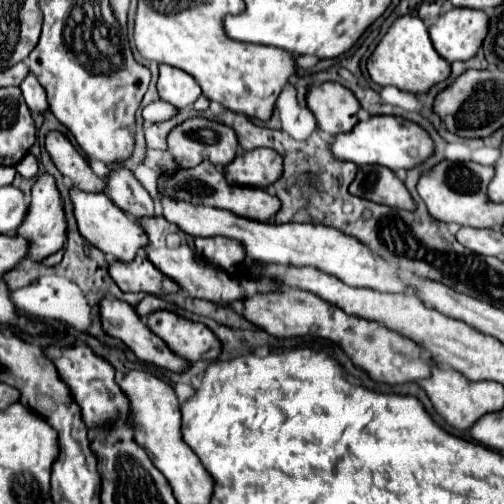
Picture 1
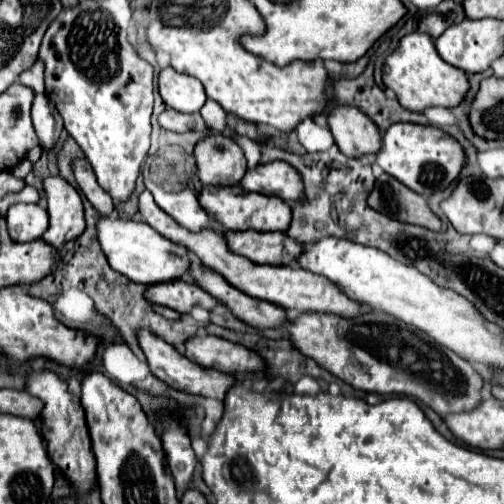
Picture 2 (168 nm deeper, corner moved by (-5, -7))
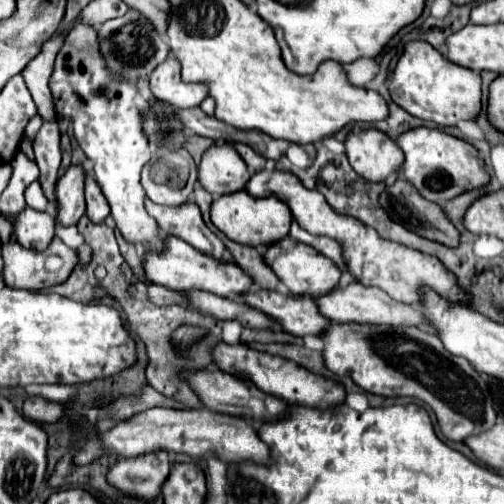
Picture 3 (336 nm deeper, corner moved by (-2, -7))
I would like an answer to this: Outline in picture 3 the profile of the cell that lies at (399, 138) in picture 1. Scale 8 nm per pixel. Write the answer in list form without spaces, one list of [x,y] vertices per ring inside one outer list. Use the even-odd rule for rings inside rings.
[[[427,127],[411,129],[403,135],[399,135],[397,145],[405,153],[405,163],[399,173],[409,183],[413,183],[417,187],[417,191],[429,201],[443,205],[449,199],[453,199],[465,191],[479,189],[489,183],[489,175],[485,171],[483,159],[479,157],[477,149],[471,143],[451,137],[439,129],[427,129]]]

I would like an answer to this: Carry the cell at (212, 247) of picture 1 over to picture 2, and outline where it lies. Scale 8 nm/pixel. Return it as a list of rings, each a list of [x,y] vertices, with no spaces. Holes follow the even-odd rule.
[[[224,231],[222,237],[232,253],[250,259],[252,263],[288,265],[300,255],[302,245],[286,233],[258,233],[258,231]]]

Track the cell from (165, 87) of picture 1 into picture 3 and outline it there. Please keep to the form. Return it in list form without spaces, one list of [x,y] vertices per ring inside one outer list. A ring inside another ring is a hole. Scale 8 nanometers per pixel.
[[[173,55],[161,61],[151,73],[151,91],[157,99],[163,99],[179,109],[197,107],[209,95],[209,87],[205,87],[205,83],[181,81],[181,65]]]

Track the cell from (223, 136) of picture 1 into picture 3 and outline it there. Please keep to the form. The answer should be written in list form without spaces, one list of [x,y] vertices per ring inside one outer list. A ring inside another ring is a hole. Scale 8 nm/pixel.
[[[213,145],[199,165],[199,183],[213,199],[245,189],[249,177],[245,161],[231,145]]]

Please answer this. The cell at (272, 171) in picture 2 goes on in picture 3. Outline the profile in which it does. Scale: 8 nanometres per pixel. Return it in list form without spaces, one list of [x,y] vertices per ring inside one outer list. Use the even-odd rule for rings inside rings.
[[[259,171],[255,173],[249,183],[247,183],[247,193],[253,197],[269,197],[277,195],[277,199],[285,201],[295,217],[295,221],[309,231],[311,235],[325,235],[341,243],[343,255],[345,255],[345,265],[347,271],[361,283],[365,285],[375,285],[381,287],[389,297],[413,305],[421,305],[421,299],[417,299],[417,287],[429,287],[437,291],[437,295],[445,295],[445,299],[453,299],[453,303],[467,303],[469,305],[469,295],[461,295],[461,287],[457,287],[457,281],[453,279],[451,271],[445,271],[445,265],[439,263],[437,257],[425,255],[417,249],[405,247],[395,241],[381,239],[373,227],[365,227],[359,219],[355,221],[353,217],[339,215],[335,213],[325,197],[319,191],[303,187],[303,183],[293,175],[293,173],[283,173],[283,171]]]

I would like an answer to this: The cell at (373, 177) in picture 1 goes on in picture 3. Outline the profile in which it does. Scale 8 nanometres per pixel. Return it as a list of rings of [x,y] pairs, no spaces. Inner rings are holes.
[[[397,179],[393,185],[389,185],[383,195],[381,195],[381,207],[389,213],[389,217],[393,221],[397,221],[399,225],[407,227],[409,231],[425,237],[425,239],[431,239],[431,241],[437,241],[441,245],[447,245],[447,247],[459,247],[459,231],[455,229],[455,225],[449,221],[447,213],[437,205],[437,203],[431,203],[427,201],[425,197],[421,197],[413,185],[405,183],[405,179]]]

